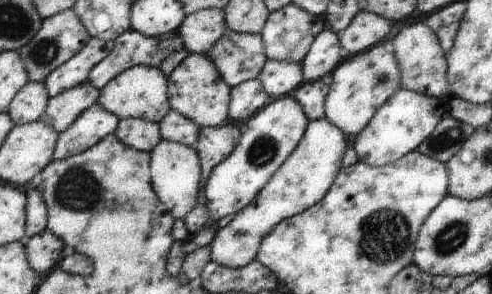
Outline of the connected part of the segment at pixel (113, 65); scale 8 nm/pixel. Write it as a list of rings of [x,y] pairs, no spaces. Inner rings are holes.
[[[129,29],[114,39],[114,46],[111,53],[109,53],[103,61],[100,61],[97,65],[93,66],[93,69],[88,75],[88,82],[93,87],[100,90],[122,71],[135,66],[158,68],[159,65],[169,57],[169,55],[179,53],[183,48],[185,48],[185,44],[183,43],[183,39],[181,39],[178,31],[169,32],[159,37],[149,37],[138,31]]]

